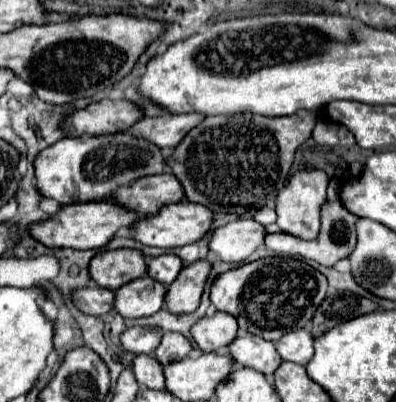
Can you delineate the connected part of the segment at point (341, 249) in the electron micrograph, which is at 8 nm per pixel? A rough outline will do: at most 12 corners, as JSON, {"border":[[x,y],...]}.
{"border":[[338,200],[320,208],[316,240],[278,232],[264,246],[322,266],[348,258],[354,222]]}

